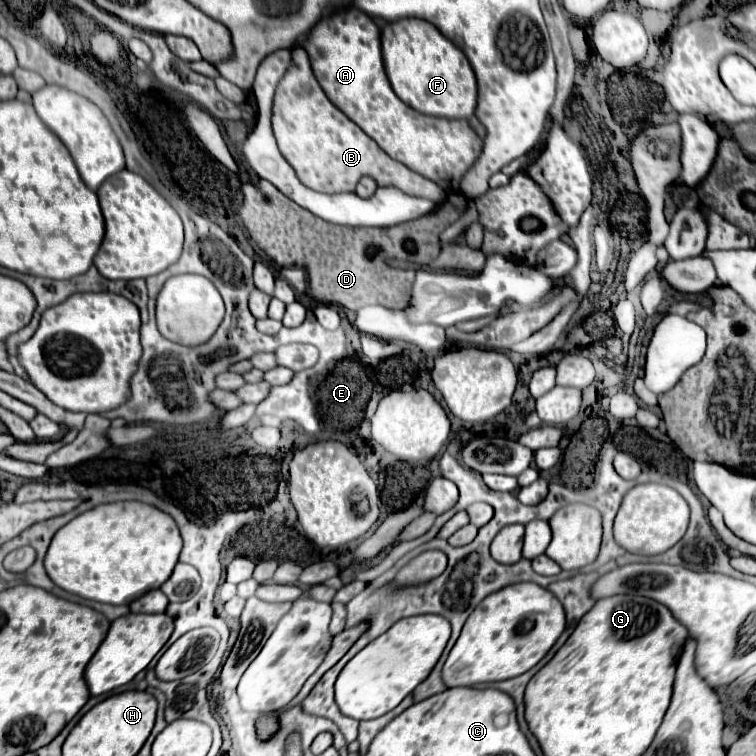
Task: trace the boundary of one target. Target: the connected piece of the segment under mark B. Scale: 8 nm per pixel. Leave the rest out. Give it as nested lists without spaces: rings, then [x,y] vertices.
[[[303,48],[291,50],[291,64],[277,84],[277,110],[273,118],[273,132],[285,160],[295,168],[299,180],[317,192],[353,192],[363,176],[371,176],[377,186],[395,186],[409,196],[419,196],[439,204],[445,200],[443,188],[435,182],[415,174],[401,162],[389,158],[373,138],[369,138],[355,122],[351,122],[337,106],[329,102],[319,82],[311,72],[307,52]]]

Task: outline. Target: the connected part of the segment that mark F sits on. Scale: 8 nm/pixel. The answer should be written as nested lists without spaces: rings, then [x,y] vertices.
[[[403,18],[381,30],[381,50],[393,92],[421,114],[441,118],[471,118],[477,104],[477,82],[471,64],[451,40],[431,22]]]

